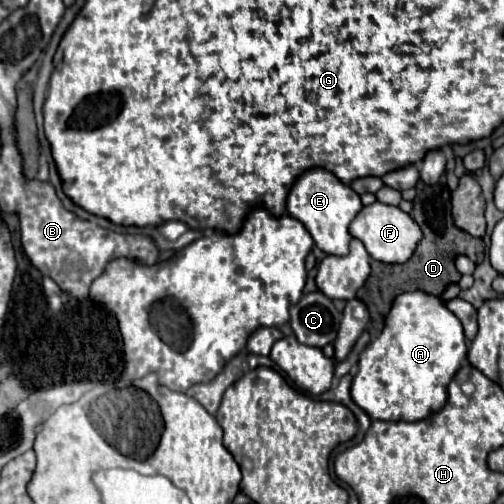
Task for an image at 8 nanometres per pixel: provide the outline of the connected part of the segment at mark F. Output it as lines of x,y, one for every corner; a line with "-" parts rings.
378,201
364,207
354,217
354,221
348,227
348,233
354,239
364,243
364,247
372,259
382,261
382,263
406,263
412,257
418,241
422,239
422,231
418,229
418,225
412,221
412,217
408,213
404,213
392,205
382,205

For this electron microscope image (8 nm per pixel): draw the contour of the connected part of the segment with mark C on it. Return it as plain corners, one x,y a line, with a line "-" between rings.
320,291
304,295
290,307
290,325
298,341
322,349
332,343
338,333
342,313

